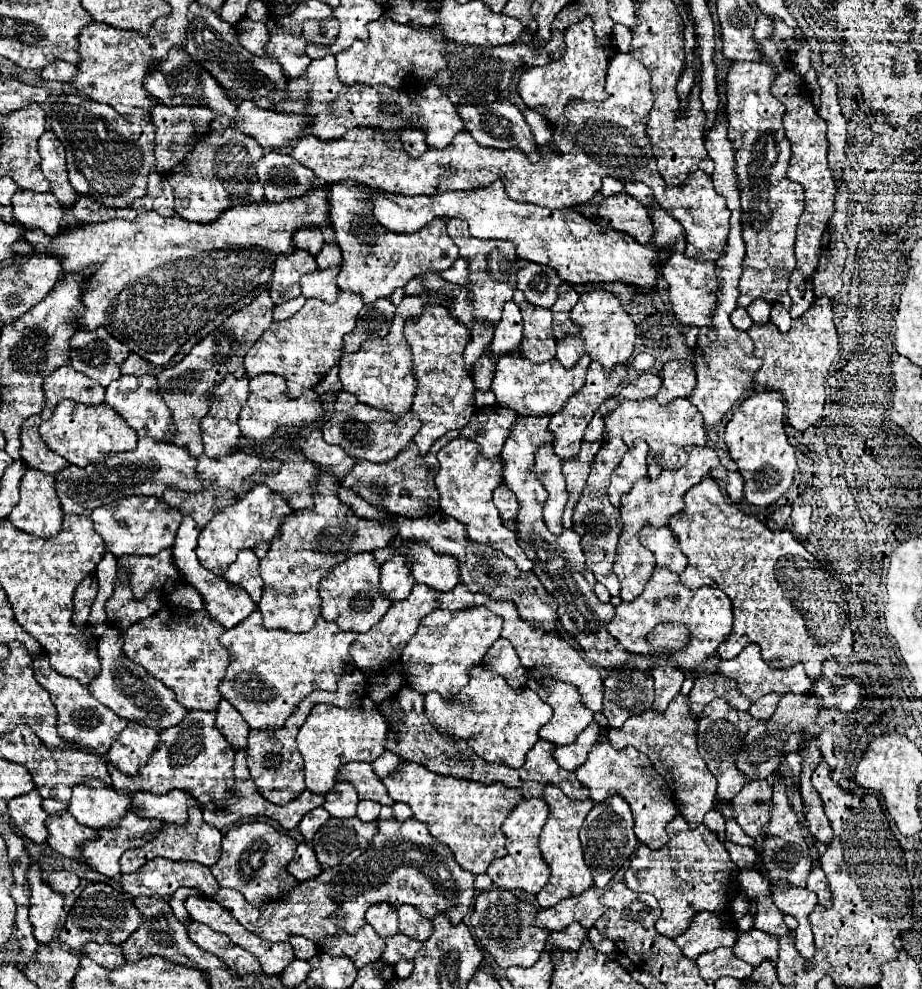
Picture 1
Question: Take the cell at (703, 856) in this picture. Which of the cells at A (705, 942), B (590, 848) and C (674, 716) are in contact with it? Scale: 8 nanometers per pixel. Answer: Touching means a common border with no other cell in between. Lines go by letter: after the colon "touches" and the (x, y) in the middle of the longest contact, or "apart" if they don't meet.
A: touches (694, 915)
B: touches (632, 855)
C: touches (687, 821)

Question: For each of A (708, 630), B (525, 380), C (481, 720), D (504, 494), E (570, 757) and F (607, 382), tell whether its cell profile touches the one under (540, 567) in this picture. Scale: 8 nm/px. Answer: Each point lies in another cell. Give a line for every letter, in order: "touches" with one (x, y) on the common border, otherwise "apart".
A: touches (618, 640)
B: touches (535, 416)
C: apart
D: touches (516, 500)
E: apart
F: touches (550, 431)

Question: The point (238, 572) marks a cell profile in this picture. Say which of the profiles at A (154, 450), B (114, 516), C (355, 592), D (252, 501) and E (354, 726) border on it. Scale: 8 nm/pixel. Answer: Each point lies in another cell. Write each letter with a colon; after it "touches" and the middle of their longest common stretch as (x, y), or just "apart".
A: apart
B: apart
C: apart
D: touches (235, 559)
E: apart

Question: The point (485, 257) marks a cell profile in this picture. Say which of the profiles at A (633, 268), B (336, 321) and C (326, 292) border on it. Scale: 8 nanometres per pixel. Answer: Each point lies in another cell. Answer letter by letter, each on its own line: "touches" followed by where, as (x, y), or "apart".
A: touches (485, 239)
B: apart
C: apart

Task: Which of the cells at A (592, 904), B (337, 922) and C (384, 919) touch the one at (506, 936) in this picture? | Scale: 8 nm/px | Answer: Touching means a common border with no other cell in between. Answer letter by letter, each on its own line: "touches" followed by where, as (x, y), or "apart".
A: touches (539, 926)
B: touches (471, 904)
C: apart

